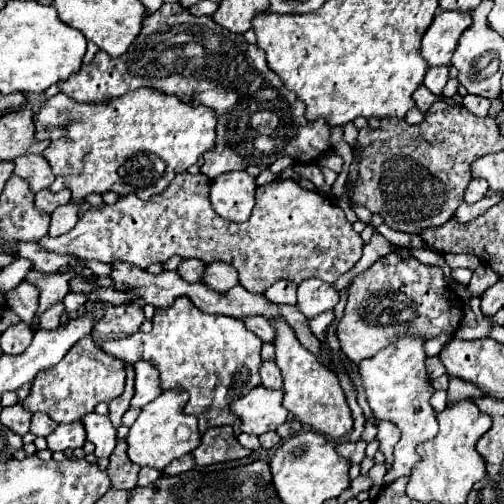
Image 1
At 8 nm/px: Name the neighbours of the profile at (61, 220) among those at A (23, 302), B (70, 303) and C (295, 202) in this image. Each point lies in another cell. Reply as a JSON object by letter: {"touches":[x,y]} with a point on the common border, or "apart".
{"A":"apart","B":"apart","C":{"touches":[65,232]}}

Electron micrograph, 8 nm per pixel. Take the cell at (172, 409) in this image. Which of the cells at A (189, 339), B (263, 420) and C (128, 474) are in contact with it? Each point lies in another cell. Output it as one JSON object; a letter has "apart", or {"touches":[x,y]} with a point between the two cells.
{"A":{"touches":[185,405]},"B":"apart","C":{"touches":[127,455]}}

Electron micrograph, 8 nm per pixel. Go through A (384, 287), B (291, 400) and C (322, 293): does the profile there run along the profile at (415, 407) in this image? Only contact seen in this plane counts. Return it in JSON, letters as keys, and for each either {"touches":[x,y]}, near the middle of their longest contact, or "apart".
{"A":{"touches":[391,344]},"B":"apart","C":"apart"}

